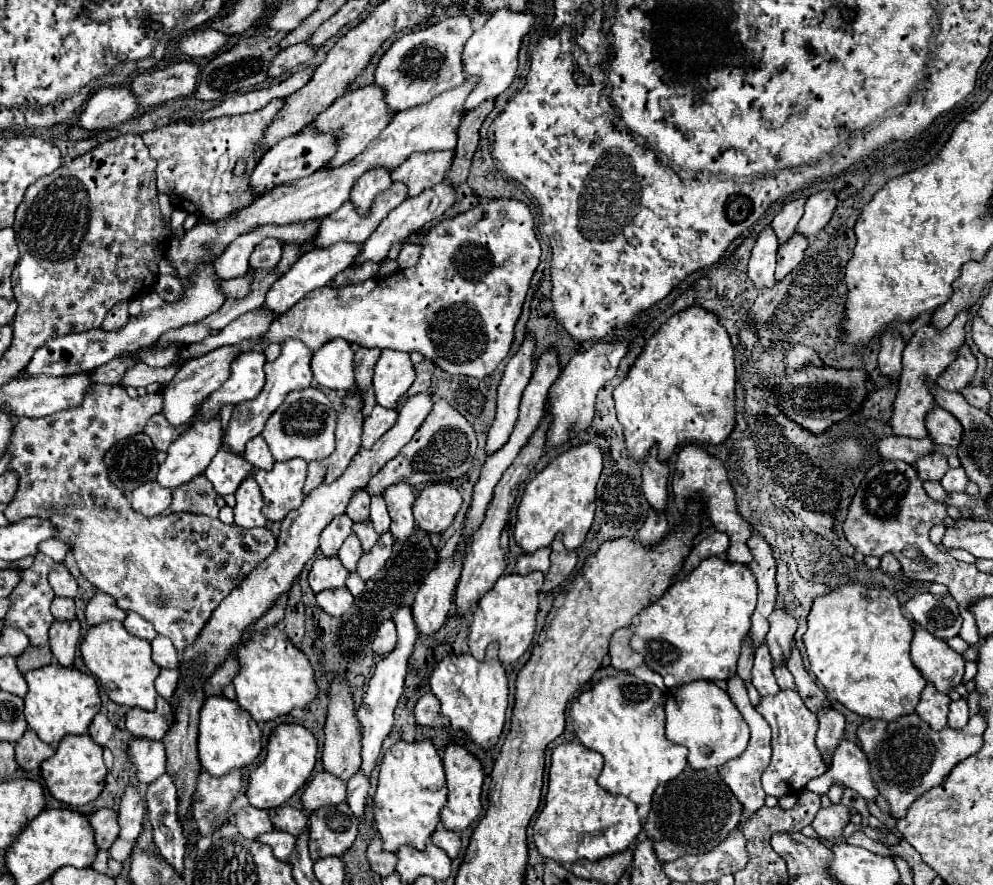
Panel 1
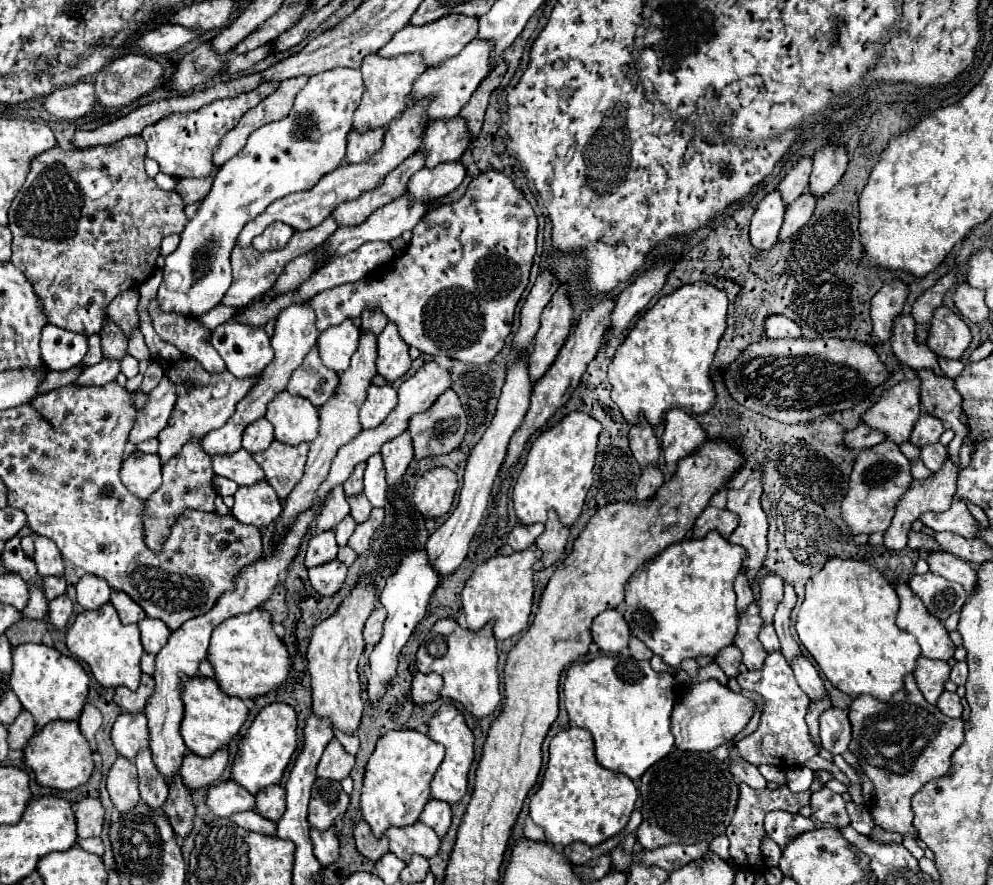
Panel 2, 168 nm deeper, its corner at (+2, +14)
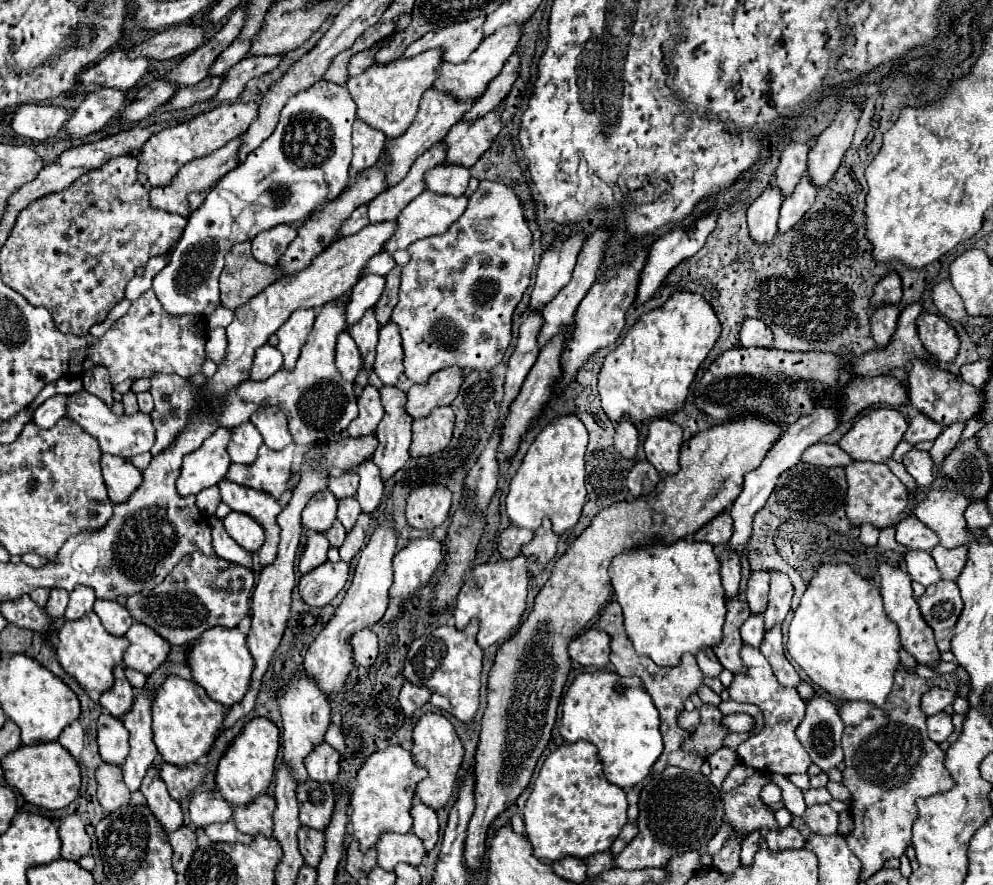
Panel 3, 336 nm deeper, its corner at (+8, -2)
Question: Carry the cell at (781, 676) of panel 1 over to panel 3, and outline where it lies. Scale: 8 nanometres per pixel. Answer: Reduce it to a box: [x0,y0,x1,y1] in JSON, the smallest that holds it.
[741,616,765,648]

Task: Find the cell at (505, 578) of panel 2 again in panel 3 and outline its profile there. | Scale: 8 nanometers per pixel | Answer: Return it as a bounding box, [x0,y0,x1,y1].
[455,556,527,648]

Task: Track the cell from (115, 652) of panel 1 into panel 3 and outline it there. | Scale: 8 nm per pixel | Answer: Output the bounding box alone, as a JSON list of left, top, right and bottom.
[55,612,127,692]

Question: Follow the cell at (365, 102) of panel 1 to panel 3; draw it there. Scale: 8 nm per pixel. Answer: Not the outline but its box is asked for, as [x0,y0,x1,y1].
[345,48,441,138]

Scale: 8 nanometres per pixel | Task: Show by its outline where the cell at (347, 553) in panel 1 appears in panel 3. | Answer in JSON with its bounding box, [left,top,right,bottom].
[327,520,347,548]

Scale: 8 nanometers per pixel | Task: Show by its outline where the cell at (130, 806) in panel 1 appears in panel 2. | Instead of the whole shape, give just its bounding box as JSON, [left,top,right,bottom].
[107,756,139,812]

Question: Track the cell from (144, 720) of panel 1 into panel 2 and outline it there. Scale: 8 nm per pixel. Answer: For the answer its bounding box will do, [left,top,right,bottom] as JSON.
[113,674,153,712]

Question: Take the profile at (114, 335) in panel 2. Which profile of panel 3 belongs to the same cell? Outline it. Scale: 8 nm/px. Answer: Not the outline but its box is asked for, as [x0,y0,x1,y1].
[83,366,113,406]

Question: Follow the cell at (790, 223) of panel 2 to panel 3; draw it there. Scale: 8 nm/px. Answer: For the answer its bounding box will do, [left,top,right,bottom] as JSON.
[779,176,817,234]

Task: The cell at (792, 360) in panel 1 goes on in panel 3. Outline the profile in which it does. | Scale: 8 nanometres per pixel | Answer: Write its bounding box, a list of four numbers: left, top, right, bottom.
[741,320,773,348]

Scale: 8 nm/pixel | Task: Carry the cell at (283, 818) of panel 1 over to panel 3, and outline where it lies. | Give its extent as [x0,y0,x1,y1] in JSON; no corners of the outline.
[233,794,275,836]

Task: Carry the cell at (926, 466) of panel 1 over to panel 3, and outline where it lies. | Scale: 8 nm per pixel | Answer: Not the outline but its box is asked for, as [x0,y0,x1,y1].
[903,414,943,446]

